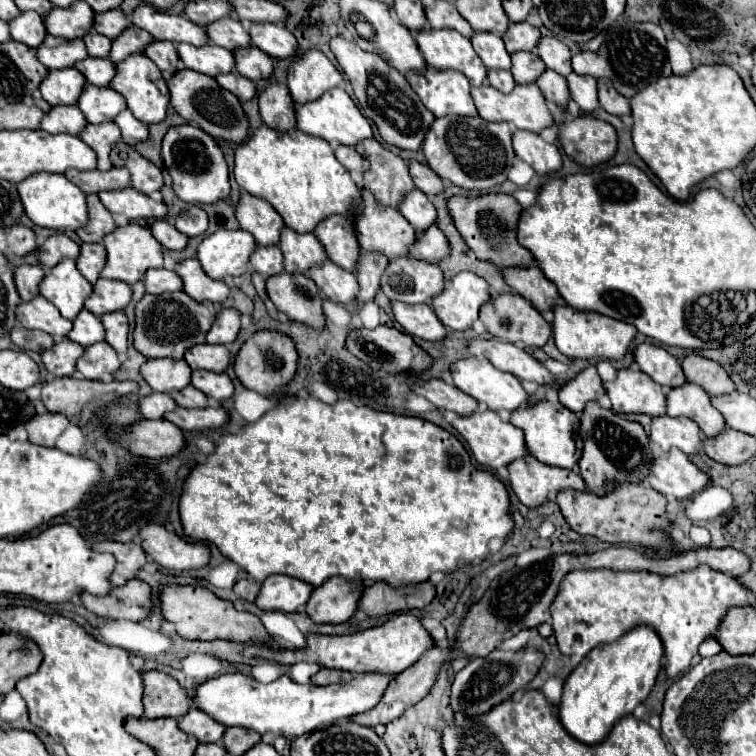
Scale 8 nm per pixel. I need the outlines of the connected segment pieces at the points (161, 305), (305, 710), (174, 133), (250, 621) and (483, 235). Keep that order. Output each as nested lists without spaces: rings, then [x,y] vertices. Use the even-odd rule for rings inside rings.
[[[165,292],[165,294],[145,294],[141,298],[141,302],[135,308],[135,348],[147,356],[147,358],[173,358],[173,360],[181,360],[185,350],[205,344],[205,336],[209,332],[209,328],[213,326],[213,320],[217,318],[217,308],[213,304],[207,302],[195,302],[187,292]]]
[[[229,672],[197,684],[197,688],[193,690],[193,706],[209,714],[223,726],[249,728],[259,732],[261,736],[271,732],[291,738],[313,732],[321,724],[333,724],[341,718],[349,718],[373,708],[383,696],[389,682],[391,676],[383,674],[355,674],[355,680],[351,680],[351,684],[297,684],[289,676],[279,676],[269,684],[261,684],[241,672]]]
[[[193,124],[173,126],[163,138],[163,164],[173,180],[175,194],[187,204],[215,204],[231,192],[229,166],[217,142]]]
[[[165,586],[161,594],[161,608],[169,622],[177,626],[177,634],[191,640],[229,640],[229,642],[261,642],[269,644],[271,634],[265,630],[259,616],[239,612],[227,600],[217,598],[211,590],[201,586]]]
[[[483,194],[477,198],[453,196],[449,200],[453,222],[465,244],[479,260],[489,260],[497,268],[529,268],[535,260],[527,248],[517,240],[517,220],[521,218],[521,204],[509,194]]]

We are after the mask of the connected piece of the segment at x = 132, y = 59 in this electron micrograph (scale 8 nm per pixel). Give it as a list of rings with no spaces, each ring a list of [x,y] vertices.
[[[133,54],[125,62],[117,64],[117,74],[113,78],[111,88],[125,96],[127,106],[137,120],[145,124],[159,124],[165,120],[167,108],[169,108],[169,88],[159,68],[145,54]]]

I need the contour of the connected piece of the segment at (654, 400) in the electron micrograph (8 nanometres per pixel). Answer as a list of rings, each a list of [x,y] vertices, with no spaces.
[[[619,370],[615,382],[603,384],[617,414],[647,414],[651,418],[667,414],[663,388],[645,372]]]

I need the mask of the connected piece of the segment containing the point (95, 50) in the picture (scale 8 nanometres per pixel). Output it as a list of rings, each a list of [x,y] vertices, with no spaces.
[[[89,32],[85,38],[83,38],[85,46],[87,46],[87,52],[89,56],[97,56],[97,58],[105,58],[111,50],[111,40],[97,34],[97,32]]]

